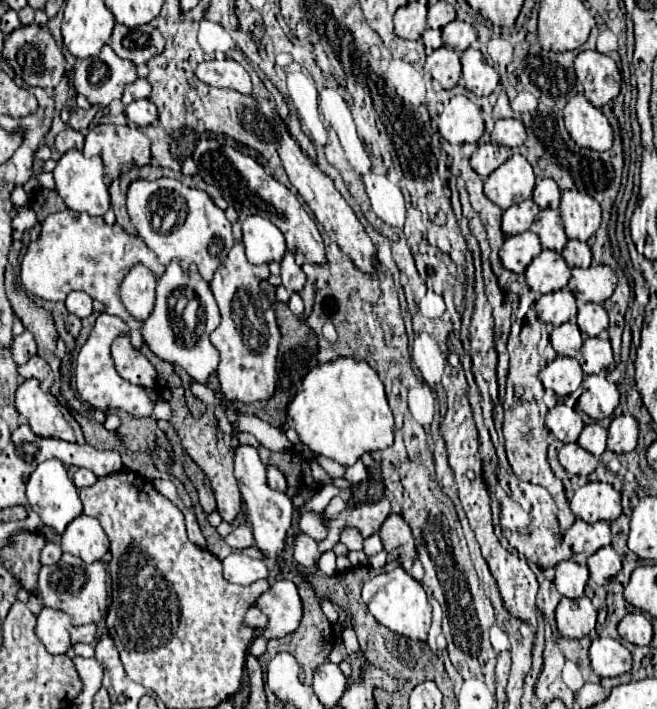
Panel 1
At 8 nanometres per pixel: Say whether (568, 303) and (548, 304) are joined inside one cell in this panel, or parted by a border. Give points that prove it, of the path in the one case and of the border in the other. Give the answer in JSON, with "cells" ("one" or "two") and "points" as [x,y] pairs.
{"cells":"one","points":[[557,306]]}

